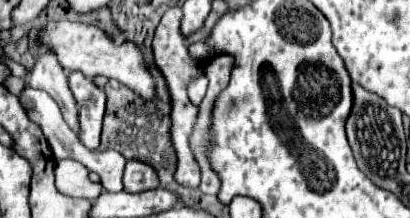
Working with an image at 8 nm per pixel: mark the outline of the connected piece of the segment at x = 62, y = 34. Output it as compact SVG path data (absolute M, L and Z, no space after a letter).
M59 21L55 29L43 27L43 31L39 33L39 41L57 53L57 59L65 69L79 69L89 79L105 75L109 79L117 79L119 83L127 85L145 101L155 99L155 77L147 69L143 51L133 41L115 43L99 27L85 25L85 23L73 23L73 21Z

